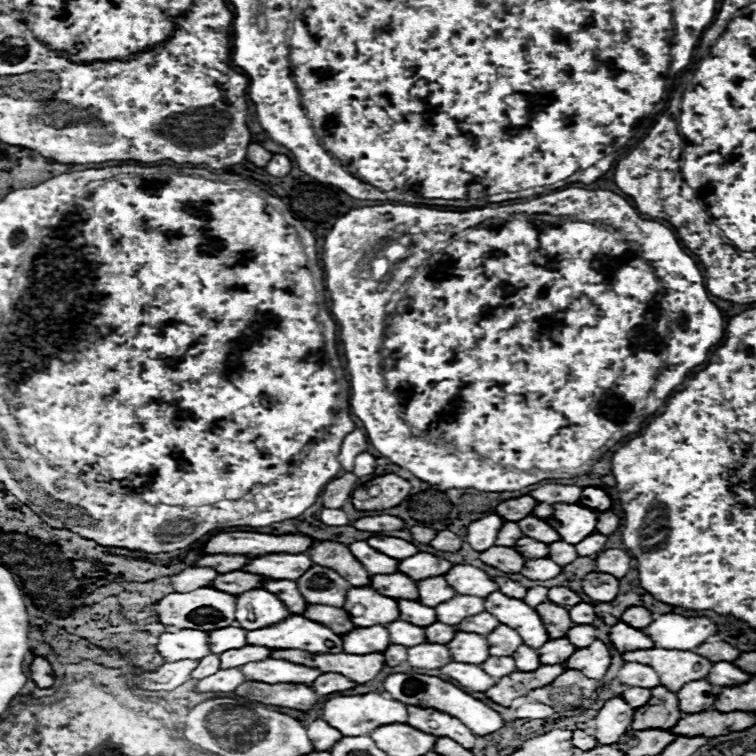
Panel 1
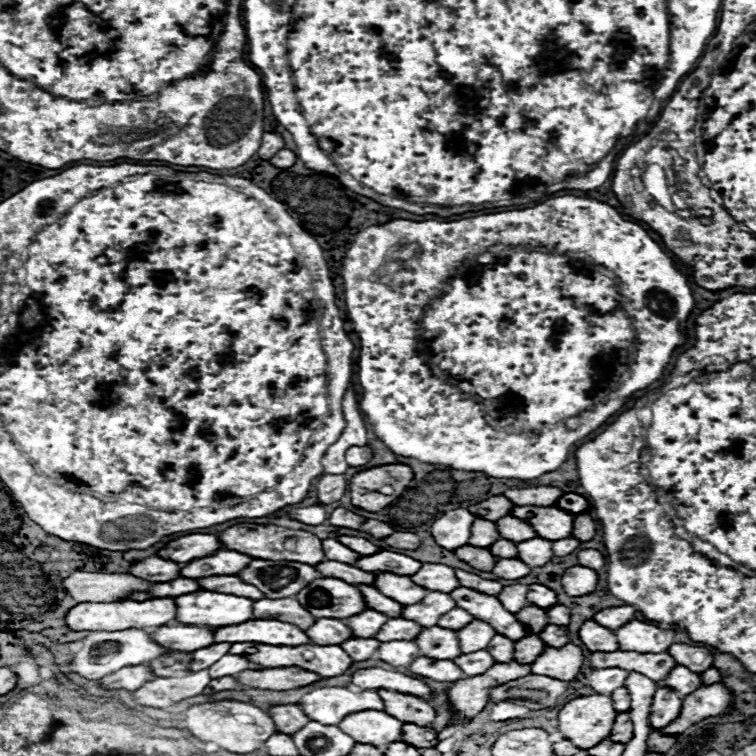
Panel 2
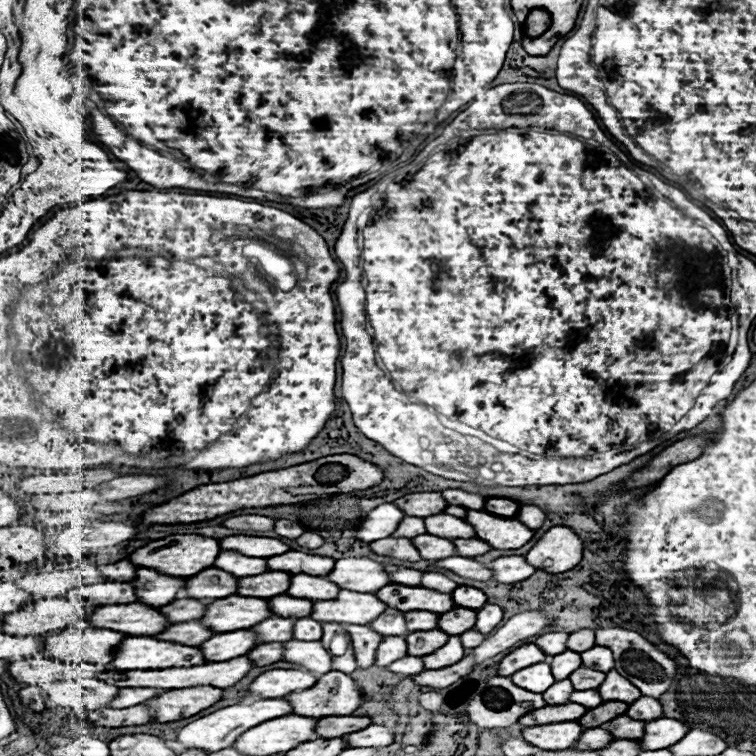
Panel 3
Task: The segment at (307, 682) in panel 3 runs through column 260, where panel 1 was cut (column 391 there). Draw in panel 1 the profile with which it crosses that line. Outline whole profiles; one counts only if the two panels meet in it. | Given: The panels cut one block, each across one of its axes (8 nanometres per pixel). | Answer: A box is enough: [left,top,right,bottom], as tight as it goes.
[384,674,504,736]

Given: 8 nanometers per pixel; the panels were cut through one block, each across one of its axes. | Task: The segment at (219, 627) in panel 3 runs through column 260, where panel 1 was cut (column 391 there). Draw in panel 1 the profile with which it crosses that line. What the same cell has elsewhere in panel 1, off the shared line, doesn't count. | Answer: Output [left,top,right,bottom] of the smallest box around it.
[344,586,400,626]

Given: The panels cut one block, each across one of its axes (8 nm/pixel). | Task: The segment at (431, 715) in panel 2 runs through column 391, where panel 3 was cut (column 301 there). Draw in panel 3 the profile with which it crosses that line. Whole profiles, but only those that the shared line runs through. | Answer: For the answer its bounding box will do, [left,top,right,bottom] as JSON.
[288,672,364,716]

